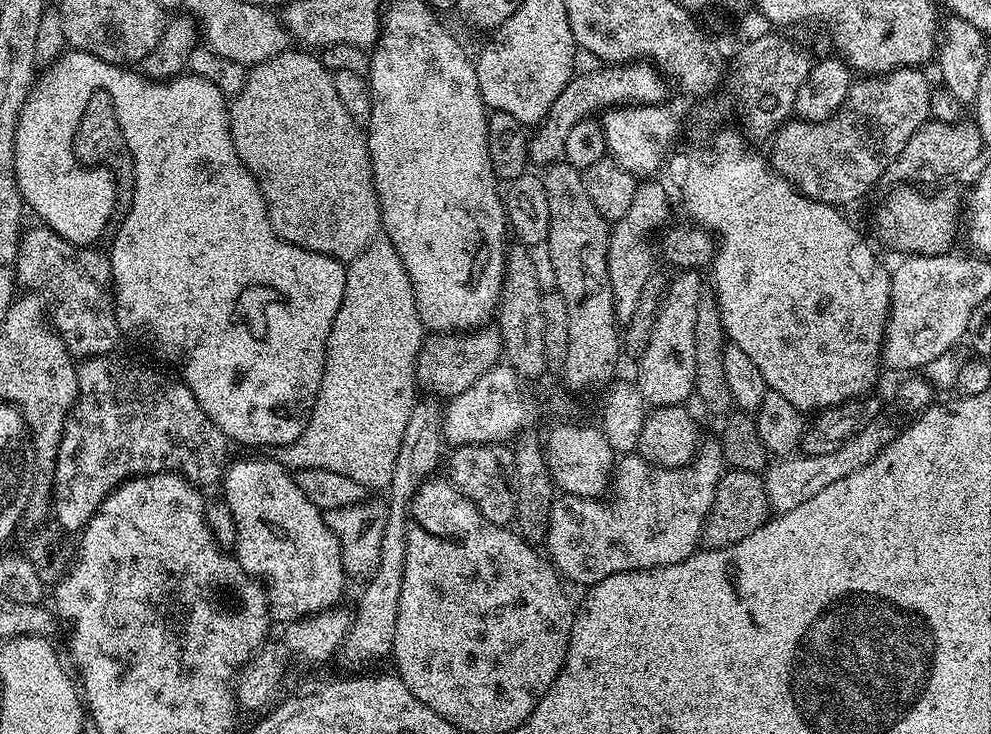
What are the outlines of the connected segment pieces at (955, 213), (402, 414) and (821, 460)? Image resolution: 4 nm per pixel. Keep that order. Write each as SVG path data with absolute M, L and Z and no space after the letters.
M907 182L892 186L887 189L884 201L876 208L872 216L872 224L876 227L876 236L888 248L893 248L899 254L911 254L914 256L942 256L953 251L952 243L956 240L956 228L962 224L962 200L952 192L936 192L933 196L927 196L927 191L913 186Z
M377 234L362 254L347 261L344 273L346 290L342 306L338 306L338 318L330 326L324 373L308 425L292 444L277 447L274 458L289 470L335 470L346 474L346 478L354 478L354 482L362 482L366 490L384 490L392 480L394 462L398 462L398 446L402 446L406 422L410 422L412 408L418 402L416 359L424 345L426 329L418 314L410 274L406 274L406 266L402 266L402 258L398 258L398 250L394 250L394 242L388 236Z
M884 418L871 420L866 427L858 430L854 438L850 438L838 450L830 450L830 454L788 454L777 462L769 463L763 473L764 485L768 494L768 507L773 513L779 514L794 510L794 506L802 506L802 502L810 502L814 494L826 490L826 486L846 478L846 474L854 474L854 470L862 470L872 462L872 459L892 441L894 429L884 421Z

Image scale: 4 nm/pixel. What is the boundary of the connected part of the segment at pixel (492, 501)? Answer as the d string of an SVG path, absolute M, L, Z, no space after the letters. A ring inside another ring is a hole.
M507 443L503 444L462 444L451 449L446 460L447 475L462 495L470 498L474 506L486 518L495 524L511 525L516 518L516 453Z

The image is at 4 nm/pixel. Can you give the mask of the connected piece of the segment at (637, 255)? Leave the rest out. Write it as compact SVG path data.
M644 182L639 185L634 194L634 199L630 204L626 214L616 220L610 228L608 237L607 250L607 273L610 275L610 286L612 301L615 306L615 314L617 319L626 324L630 318L634 316L637 310L638 301L642 296L642 290L645 289L646 282L652 279L654 272L652 272L652 252L654 256L654 246L650 244L648 236L661 229L668 221L670 214L670 204L664 192L664 188L660 184L648 184L652 182Z

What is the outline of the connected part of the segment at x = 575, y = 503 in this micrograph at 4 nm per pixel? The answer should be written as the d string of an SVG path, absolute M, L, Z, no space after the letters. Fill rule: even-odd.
M716 446L701 447L696 459L684 468L658 468L655 464L646 463L638 454L621 455L616 461L607 498L560 494L552 501L546 555L565 581L573 580L583 586L602 582L602 578L610 578L610 574L637 572L639 568L659 568L662 564L682 562L697 551L716 487L725 471L724 455Z

